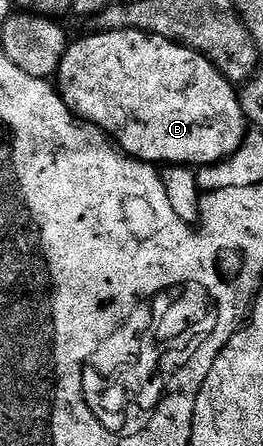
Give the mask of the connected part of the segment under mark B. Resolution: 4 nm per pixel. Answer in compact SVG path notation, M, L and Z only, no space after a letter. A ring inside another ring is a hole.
M97 32L92 35L85 36L82 40L74 39L70 43L69 47L65 49L65 56L61 60L61 67L57 69L55 77L55 87L60 92L63 102L73 111L74 116L84 120L86 124L94 124L96 128L100 128L106 137L116 141L125 155L131 156L143 164L154 166L217 164L220 160L228 161L229 156L235 154L235 150L239 150L247 131L245 112L241 108L241 97L238 89L229 83L229 79L206 56L190 48L185 48L181 44L171 42L167 38L159 38L146 32Z

